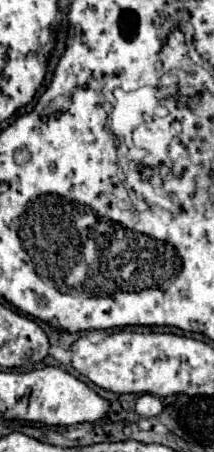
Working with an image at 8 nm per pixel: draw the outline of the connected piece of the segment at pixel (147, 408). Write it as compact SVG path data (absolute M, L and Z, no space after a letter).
M143 394L139 396L137 404L135 404L135 410L137 414L141 416L157 416L163 412L163 404L159 400L159 396L153 396L153 394Z

